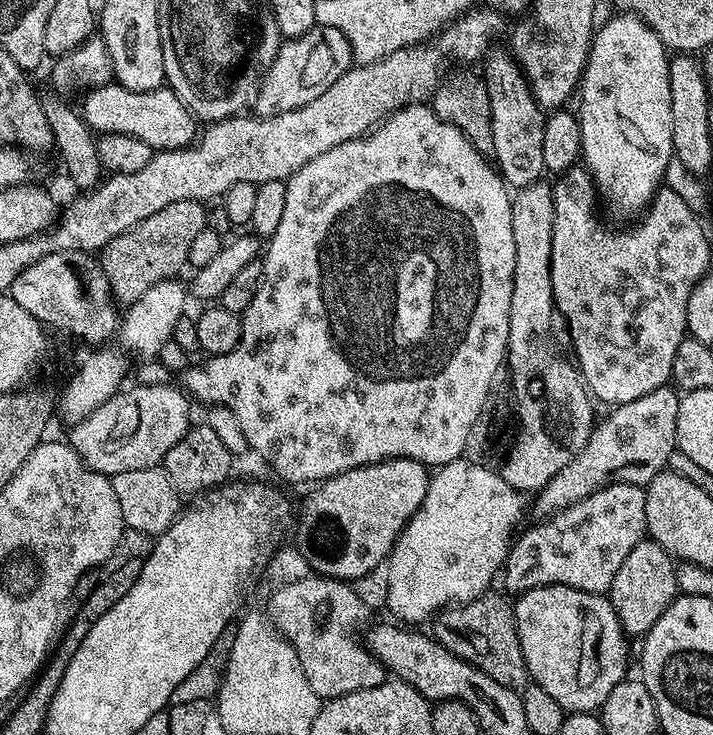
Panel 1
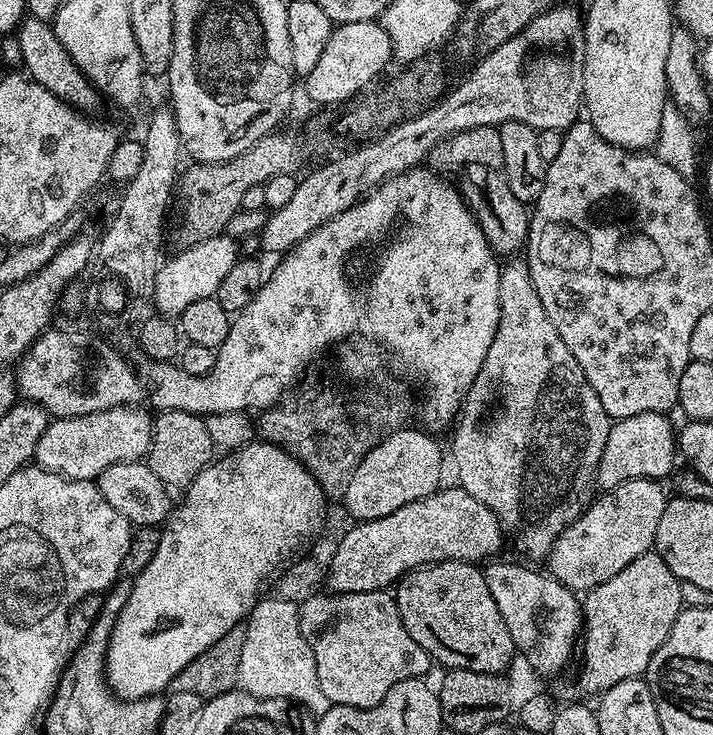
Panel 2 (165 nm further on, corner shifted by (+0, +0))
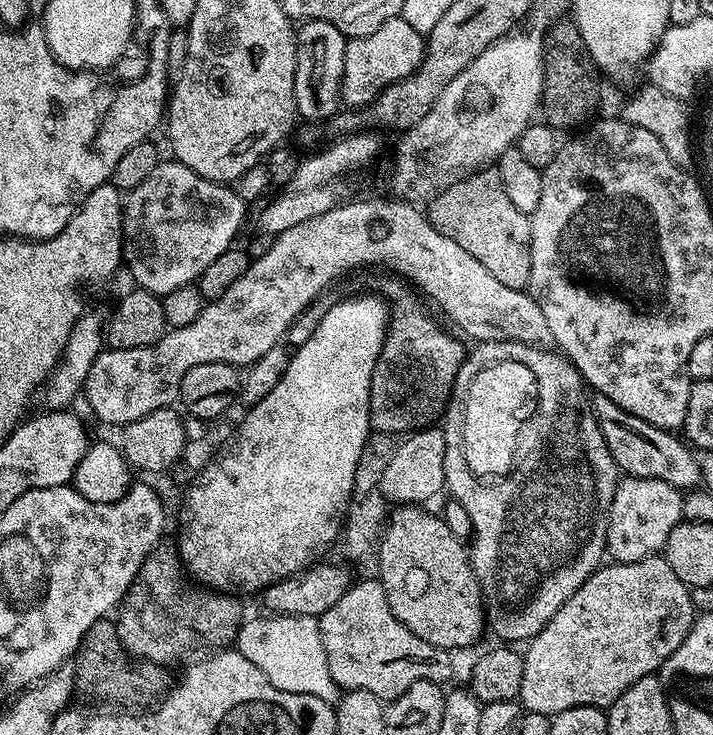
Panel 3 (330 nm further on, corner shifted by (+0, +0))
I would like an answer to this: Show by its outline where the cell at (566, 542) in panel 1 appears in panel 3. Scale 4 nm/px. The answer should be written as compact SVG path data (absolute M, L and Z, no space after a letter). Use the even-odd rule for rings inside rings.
M637 476L617 479L614 498L608 507L607 555L617 564L625 564L663 553L670 530L683 519L681 489L670 486L670 482Z

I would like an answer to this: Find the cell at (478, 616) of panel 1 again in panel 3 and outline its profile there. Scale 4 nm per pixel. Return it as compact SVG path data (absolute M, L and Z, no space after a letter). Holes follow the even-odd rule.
M396 506L391 509L382 535L378 540L380 548L380 585L386 590L386 602L394 610L394 618L406 626L422 642L445 650L468 648L480 635L486 632L484 598L472 569L469 549L465 541L459 540L450 532L444 519L434 511L427 512L424 506Z

